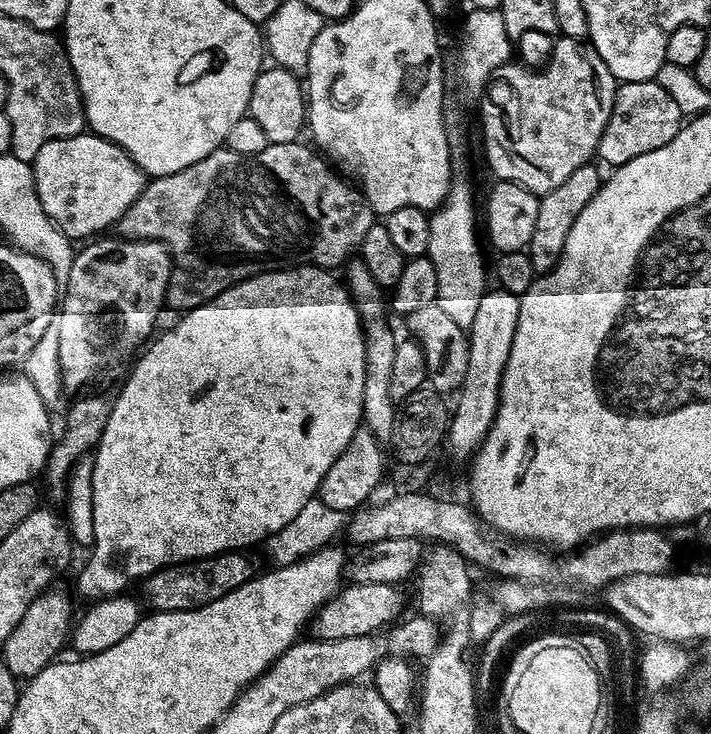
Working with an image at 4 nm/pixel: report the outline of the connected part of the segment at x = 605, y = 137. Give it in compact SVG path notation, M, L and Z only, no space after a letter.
M655 80L621 83L616 90L606 130L602 130L602 138L596 147L596 156L609 166L615 166L630 162L630 158L638 158L638 154L650 154L650 150L666 146L670 138L679 134L685 120L684 112L678 110L678 102L674 102L674 98L670 98Z

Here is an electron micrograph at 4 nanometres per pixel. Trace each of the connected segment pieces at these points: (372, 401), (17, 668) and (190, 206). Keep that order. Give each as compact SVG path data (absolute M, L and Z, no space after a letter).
M358 258L347 261L348 280L346 287L349 297L356 305L360 315L360 325L364 331L364 349L366 350L366 374L362 382L362 417L363 427L368 428L374 438L381 442L391 441L394 434L394 422L396 421L397 401L390 398L390 377L392 363L394 362L394 350L398 343L398 336L392 333L392 324L388 321L388 308L384 305L385 293L374 282L370 270Z
M52 591L41 592L34 598L34 602L30 602L30 606L26 606L26 614L22 614L22 622L18 622L18 626L14 626L14 630L10 630L10 638L6 638L6 642L2 646L2 658L6 662L6 666L10 668L10 674L16 676L17 681L27 682L38 675L46 665L53 663L63 653L60 651L63 650L64 644L66 648L69 643L70 629L74 624L74 616L72 620L73 597L71 595L68 597L64 592Z
M304 142L268 144L266 150L253 156L236 156L227 150L217 150L202 158L202 162L186 166L186 170L157 176L145 183L142 194L138 194L114 228L125 240L157 240L166 245L172 256L166 297L169 309L177 308L180 314L188 312L261 272L293 266L336 270L359 249L362 238L366 238L366 230L370 230L374 222L373 210L359 187L337 174L319 151L309 148Z

